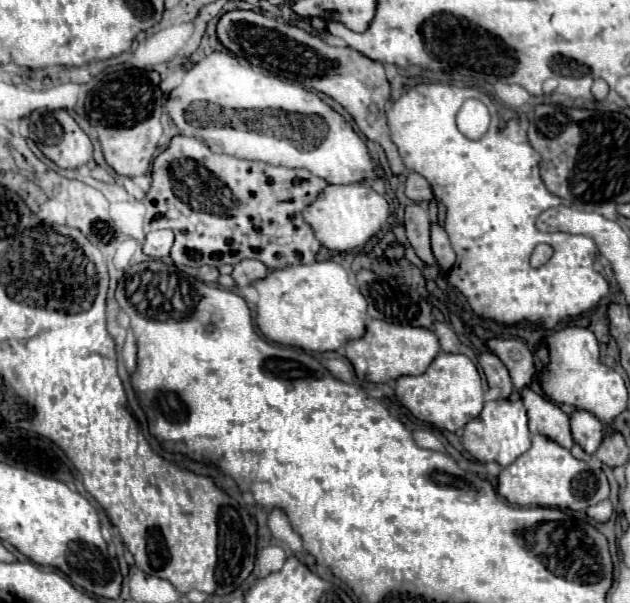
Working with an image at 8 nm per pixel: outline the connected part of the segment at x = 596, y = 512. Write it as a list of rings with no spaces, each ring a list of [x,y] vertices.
[[[605,499],[605,501],[599,501],[597,505],[591,505],[589,509],[587,509],[587,515],[591,517],[591,519],[595,519],[595,521],[607,521],[609,517],[611,517],[611,513],[613,513],[613,509],[611,509],[611,501],[609,499]]]

